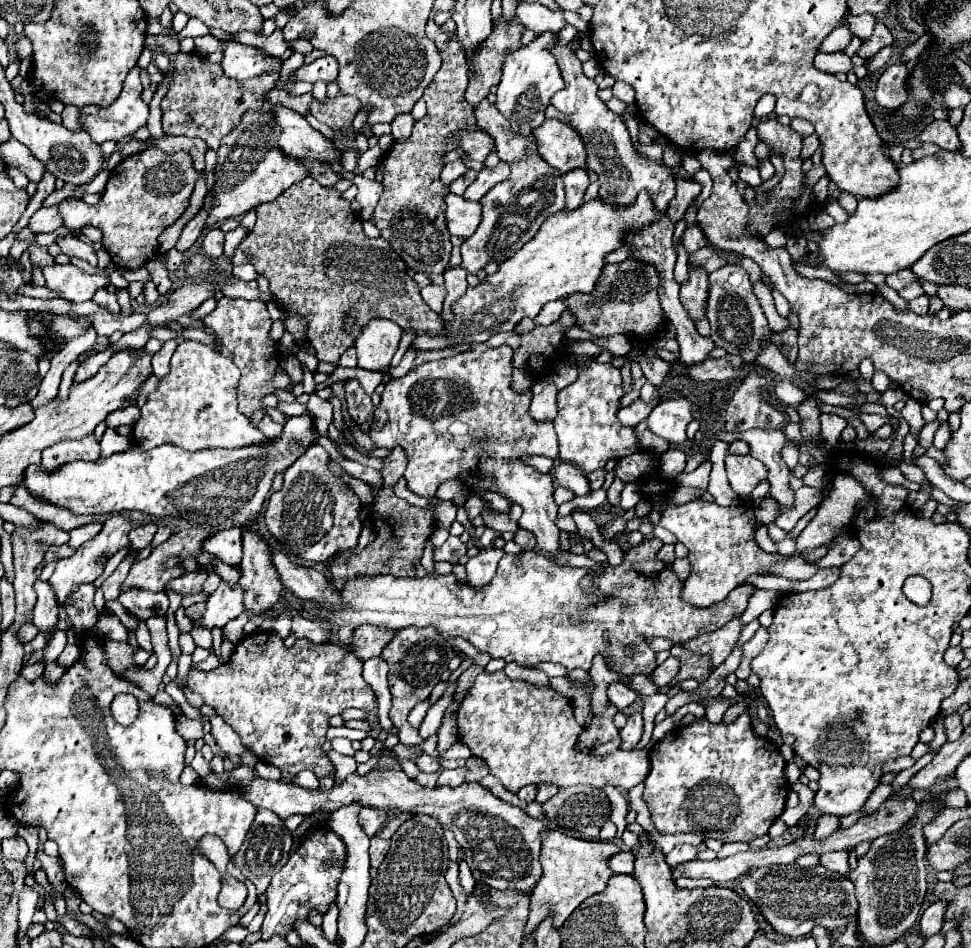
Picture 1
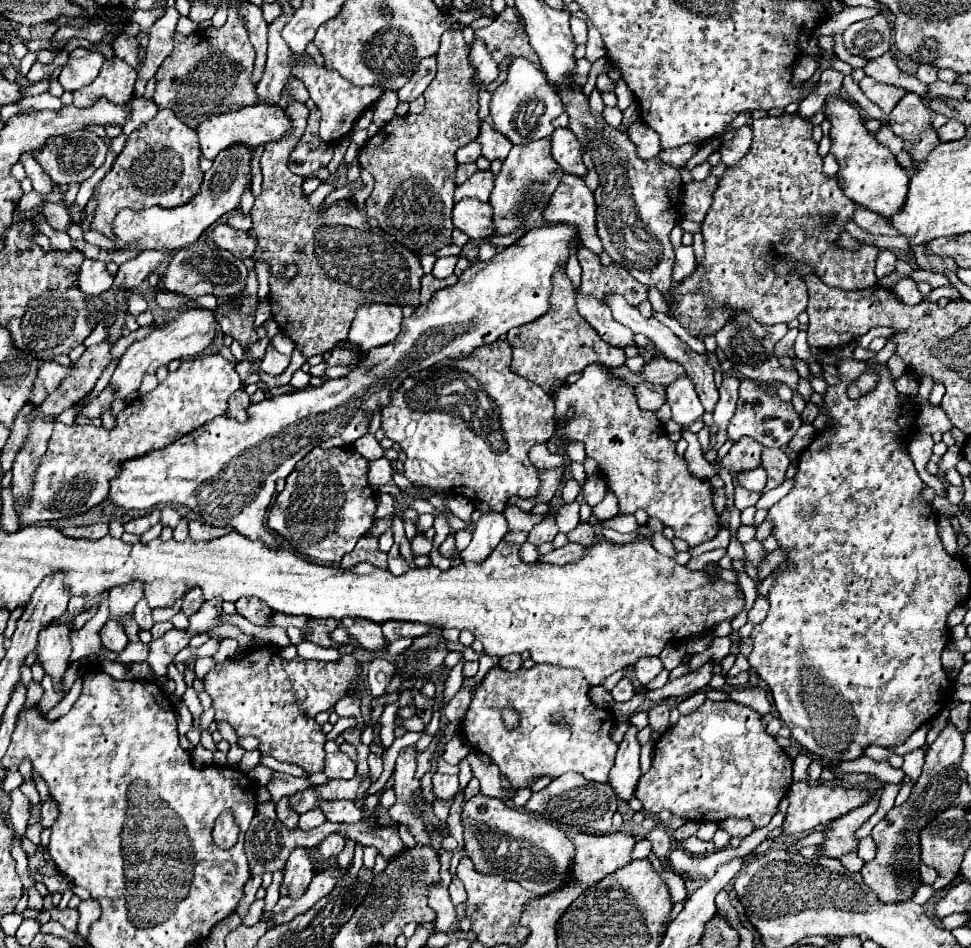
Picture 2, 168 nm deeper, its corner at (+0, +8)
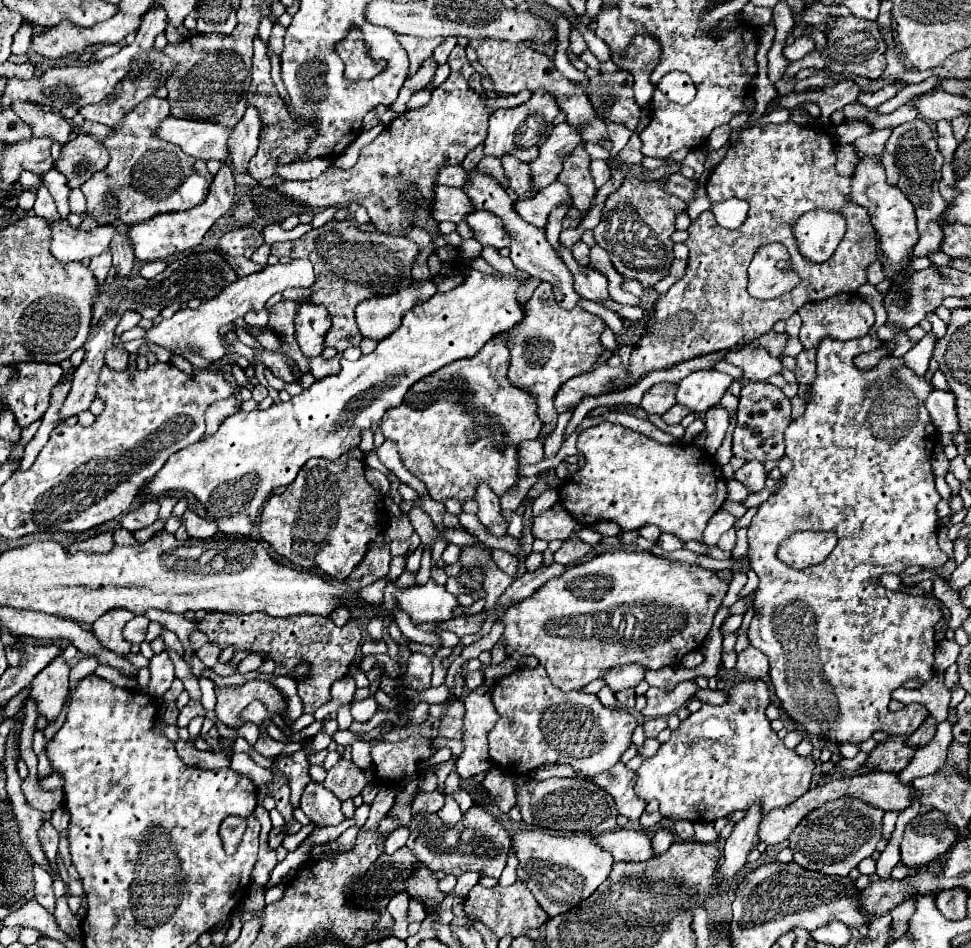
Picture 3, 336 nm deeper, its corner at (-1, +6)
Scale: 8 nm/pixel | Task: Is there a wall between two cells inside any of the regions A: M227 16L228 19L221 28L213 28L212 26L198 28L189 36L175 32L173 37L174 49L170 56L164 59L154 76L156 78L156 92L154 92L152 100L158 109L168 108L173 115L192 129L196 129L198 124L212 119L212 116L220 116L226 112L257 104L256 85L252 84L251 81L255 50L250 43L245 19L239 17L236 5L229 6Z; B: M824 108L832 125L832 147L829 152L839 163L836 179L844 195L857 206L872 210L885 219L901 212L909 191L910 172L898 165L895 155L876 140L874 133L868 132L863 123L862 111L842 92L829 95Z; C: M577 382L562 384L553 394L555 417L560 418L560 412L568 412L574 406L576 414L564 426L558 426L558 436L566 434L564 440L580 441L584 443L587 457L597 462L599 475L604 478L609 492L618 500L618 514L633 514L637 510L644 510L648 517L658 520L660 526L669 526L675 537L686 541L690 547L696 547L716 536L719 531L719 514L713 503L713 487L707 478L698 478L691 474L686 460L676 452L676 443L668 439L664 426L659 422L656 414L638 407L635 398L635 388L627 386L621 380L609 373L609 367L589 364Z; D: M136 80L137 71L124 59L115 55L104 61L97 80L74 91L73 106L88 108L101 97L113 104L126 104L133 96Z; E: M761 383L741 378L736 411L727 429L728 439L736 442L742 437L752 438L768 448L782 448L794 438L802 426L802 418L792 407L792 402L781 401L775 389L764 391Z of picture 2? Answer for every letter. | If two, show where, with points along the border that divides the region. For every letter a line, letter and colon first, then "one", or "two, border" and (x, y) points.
A: one
B: one
C: one
D: one
E: one

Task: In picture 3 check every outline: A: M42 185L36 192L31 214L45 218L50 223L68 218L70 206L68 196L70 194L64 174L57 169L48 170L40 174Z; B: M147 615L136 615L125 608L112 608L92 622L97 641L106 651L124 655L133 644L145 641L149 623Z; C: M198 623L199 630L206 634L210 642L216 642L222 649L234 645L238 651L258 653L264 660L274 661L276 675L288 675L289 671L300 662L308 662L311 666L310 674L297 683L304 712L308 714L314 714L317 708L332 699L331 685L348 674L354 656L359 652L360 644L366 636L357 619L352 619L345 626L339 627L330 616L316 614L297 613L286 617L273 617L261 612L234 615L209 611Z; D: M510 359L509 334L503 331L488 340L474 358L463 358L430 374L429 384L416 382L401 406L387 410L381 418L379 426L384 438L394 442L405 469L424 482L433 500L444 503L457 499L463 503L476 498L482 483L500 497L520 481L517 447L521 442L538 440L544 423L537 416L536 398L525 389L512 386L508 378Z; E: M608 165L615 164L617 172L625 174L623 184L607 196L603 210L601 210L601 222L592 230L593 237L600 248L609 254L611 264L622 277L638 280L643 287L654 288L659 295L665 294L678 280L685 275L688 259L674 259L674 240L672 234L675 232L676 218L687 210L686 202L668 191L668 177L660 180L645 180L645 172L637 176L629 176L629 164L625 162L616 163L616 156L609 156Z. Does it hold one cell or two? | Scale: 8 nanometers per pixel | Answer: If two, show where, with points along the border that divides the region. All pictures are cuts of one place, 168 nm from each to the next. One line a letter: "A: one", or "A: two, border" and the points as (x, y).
A: two, border (42, 184), (50, 194), (61, 219)
B: two, border (136, 615), (122, 630), (122, 635), (131, 645)
C: one
D: one
E: two, border (673, 258), (667, 273), (654, 287)

